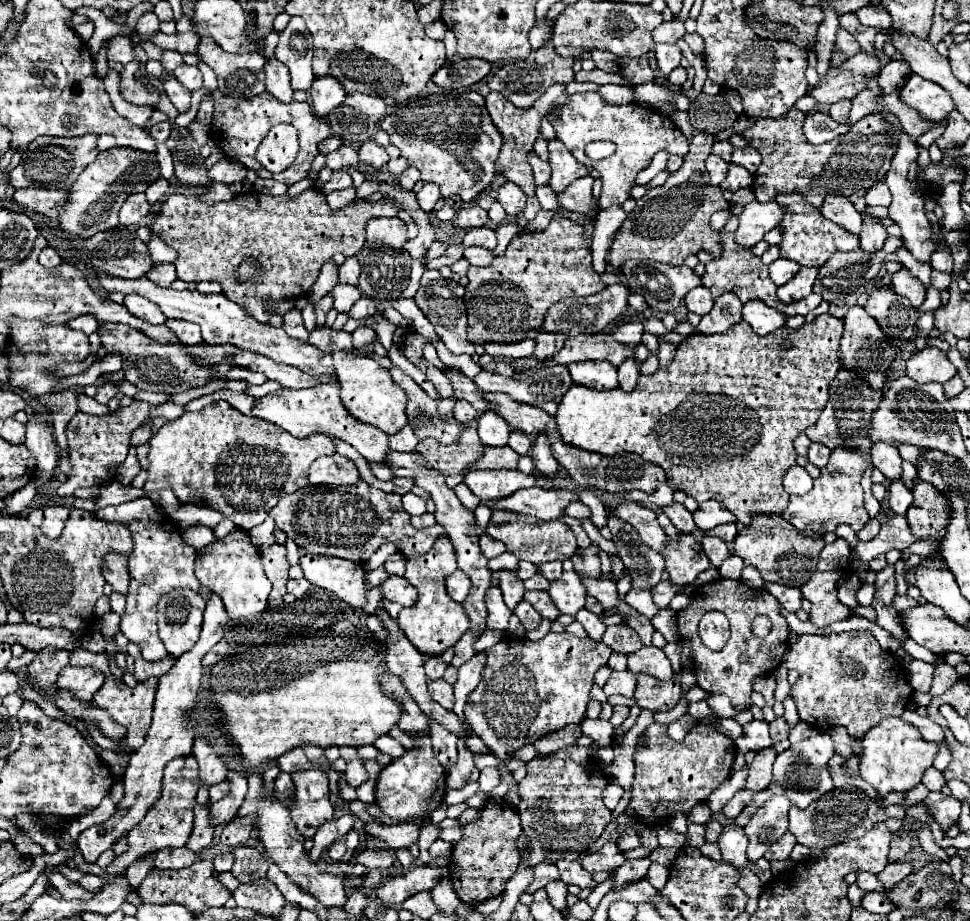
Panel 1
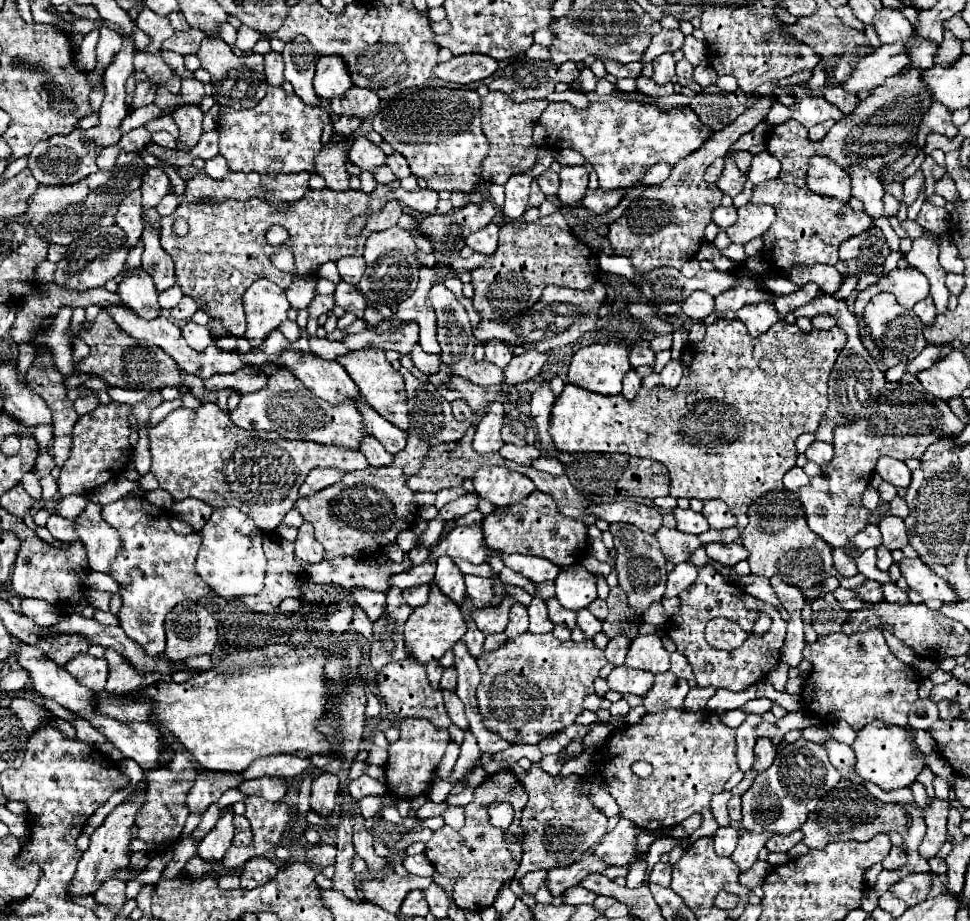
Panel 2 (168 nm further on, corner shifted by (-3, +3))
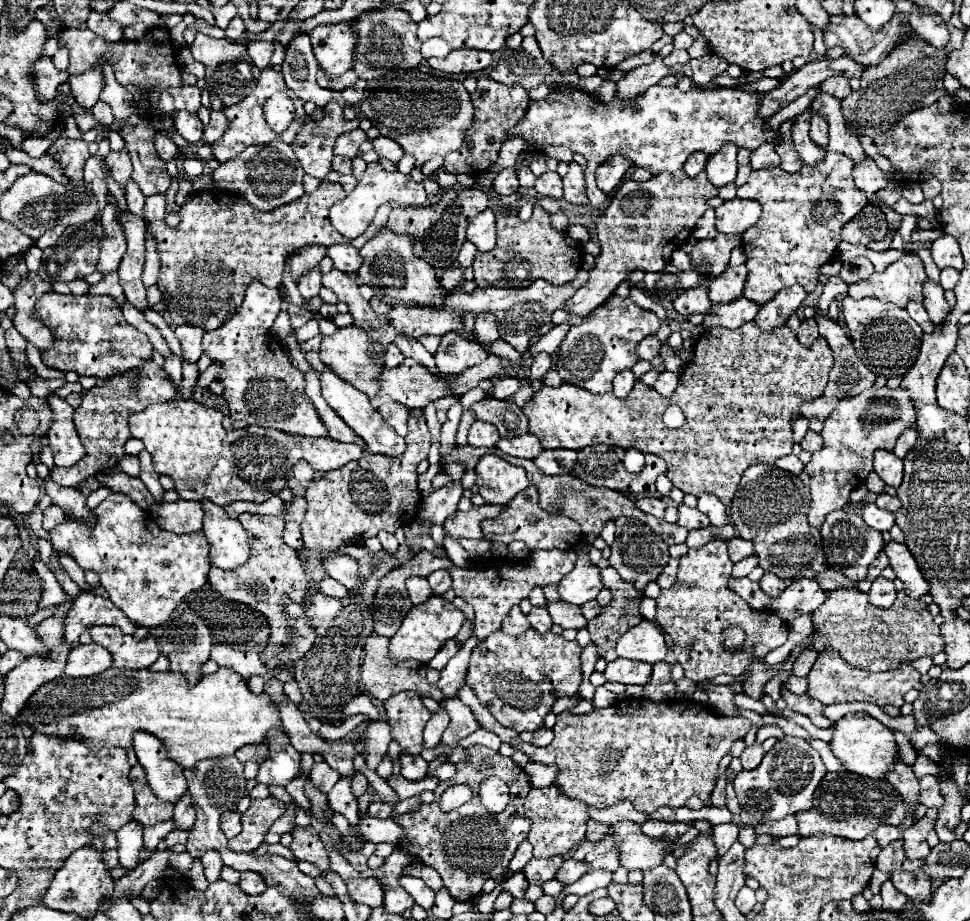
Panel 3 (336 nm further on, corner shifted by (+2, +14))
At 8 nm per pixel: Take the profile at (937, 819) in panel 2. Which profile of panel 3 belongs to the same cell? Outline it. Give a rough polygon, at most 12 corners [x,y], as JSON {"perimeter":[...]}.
{"perimeter":[[937,809],[904,829],[908,859],[926,859],[931,848],[926,835],[934,829]]}

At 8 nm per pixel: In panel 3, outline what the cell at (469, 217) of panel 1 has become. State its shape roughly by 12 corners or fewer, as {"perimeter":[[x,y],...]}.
{"perimeter":[[488,195],[448,203],[396,207],[388,229],[414,237],[424,261],[456,261]]}

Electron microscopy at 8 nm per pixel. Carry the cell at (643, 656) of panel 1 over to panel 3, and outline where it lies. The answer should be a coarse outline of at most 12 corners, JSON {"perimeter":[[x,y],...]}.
{"perimeter":[[640,621],[616,643],[618,657],[664,661],[662,629]]}

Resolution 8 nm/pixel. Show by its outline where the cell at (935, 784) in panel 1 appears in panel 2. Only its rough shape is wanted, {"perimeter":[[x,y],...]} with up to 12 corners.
{"perimeter":[[925,766],[917,780],[925,784],[927,796],[933,798],[935,774]]}

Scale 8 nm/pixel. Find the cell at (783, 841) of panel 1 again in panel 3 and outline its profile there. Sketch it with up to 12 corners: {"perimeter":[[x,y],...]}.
{"perimeter":[[788,815],[754,827],[756,833],[788,837],[798,833],[796,817]]}

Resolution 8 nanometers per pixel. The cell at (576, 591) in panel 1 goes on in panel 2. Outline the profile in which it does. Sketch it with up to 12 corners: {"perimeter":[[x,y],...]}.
{"perimeter":[[579,564],[561,568],[555,596],[569,610],[597,598],[595,576]]}

